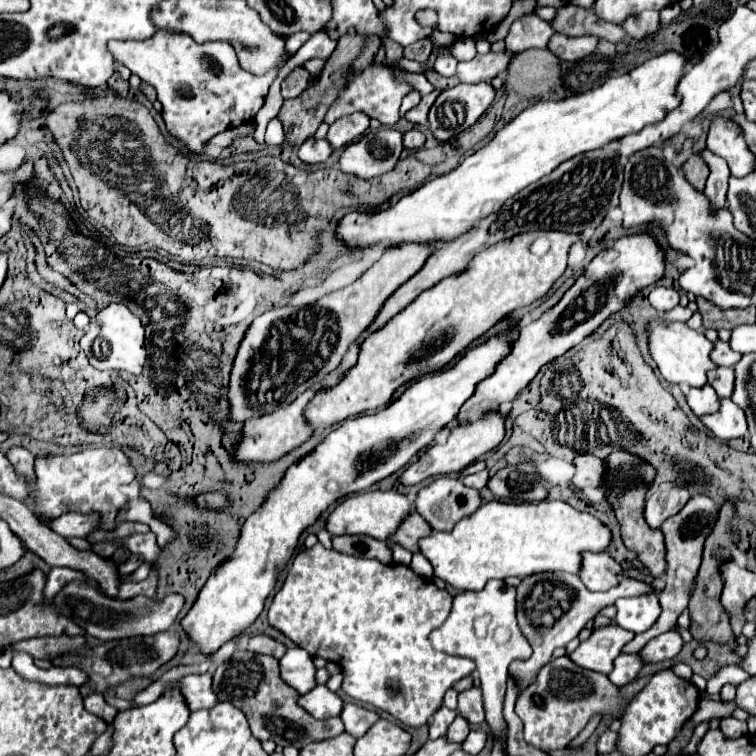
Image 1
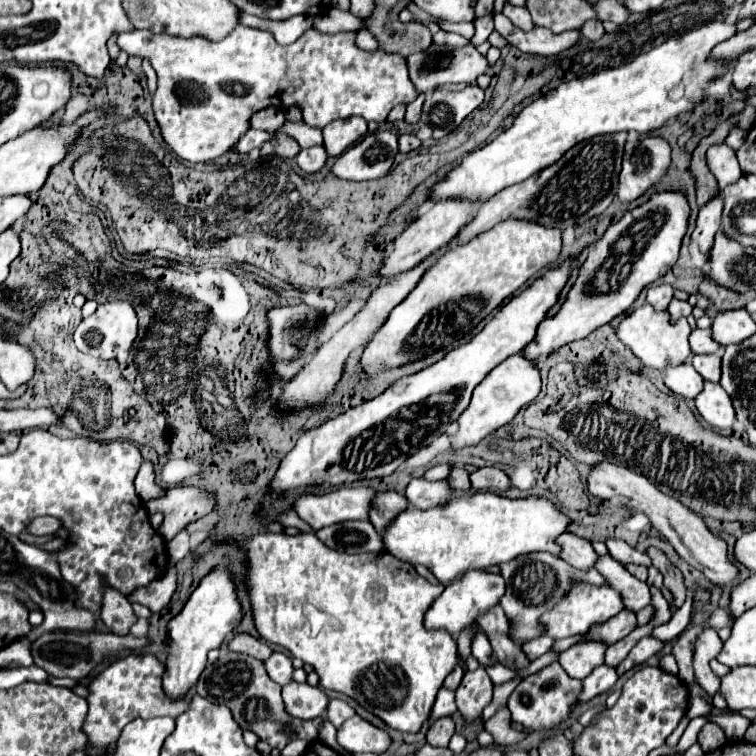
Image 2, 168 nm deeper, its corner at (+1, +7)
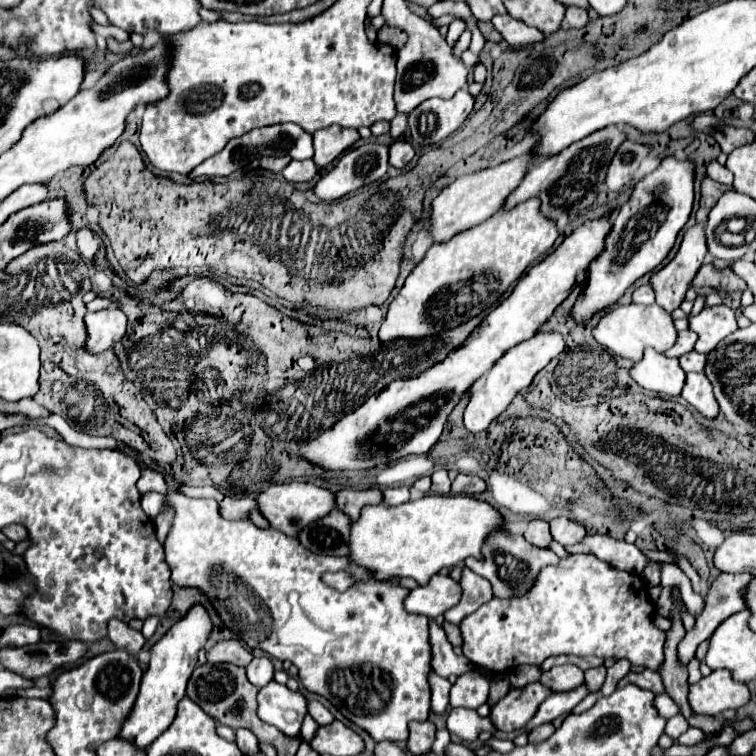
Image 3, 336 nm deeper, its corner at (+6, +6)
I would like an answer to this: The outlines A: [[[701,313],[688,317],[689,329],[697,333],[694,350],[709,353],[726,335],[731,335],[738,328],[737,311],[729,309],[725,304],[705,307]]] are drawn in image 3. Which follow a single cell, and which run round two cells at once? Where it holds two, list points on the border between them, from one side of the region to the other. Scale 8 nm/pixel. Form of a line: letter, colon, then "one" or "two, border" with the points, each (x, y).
A: one

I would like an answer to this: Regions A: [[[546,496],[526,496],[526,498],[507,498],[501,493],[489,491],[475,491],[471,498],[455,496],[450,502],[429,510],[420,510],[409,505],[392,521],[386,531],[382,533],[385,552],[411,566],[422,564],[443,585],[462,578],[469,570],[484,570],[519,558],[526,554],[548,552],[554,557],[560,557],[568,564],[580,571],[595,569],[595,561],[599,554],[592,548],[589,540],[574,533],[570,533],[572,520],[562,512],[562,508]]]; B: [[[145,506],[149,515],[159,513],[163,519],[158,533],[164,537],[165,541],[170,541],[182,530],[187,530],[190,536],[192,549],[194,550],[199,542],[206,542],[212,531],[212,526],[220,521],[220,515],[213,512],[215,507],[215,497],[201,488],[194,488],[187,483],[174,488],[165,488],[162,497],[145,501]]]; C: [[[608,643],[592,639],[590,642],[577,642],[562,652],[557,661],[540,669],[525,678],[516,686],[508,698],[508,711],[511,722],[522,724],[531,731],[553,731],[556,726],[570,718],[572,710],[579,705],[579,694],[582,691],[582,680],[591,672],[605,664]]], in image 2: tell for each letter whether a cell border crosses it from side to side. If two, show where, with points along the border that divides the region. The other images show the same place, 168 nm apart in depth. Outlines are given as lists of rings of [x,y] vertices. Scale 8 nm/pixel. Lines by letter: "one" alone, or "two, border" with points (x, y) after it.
A: two, border (568, 532), (562, 533), (556, 539), (560, 546), (560, 556)
B: two, border (212, 511), (188, 523), (185, 526), (186, 528)
C: two, border (557, 660), (570, 676), (581, 680)

